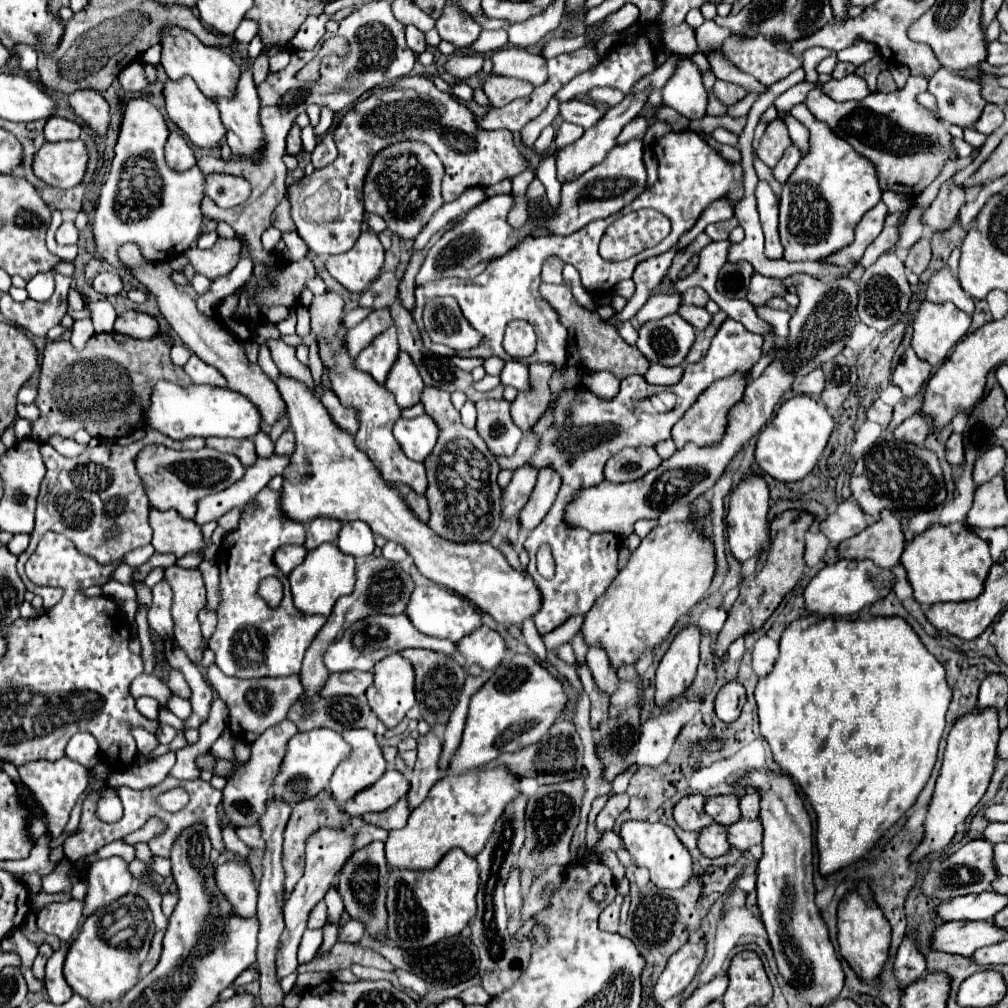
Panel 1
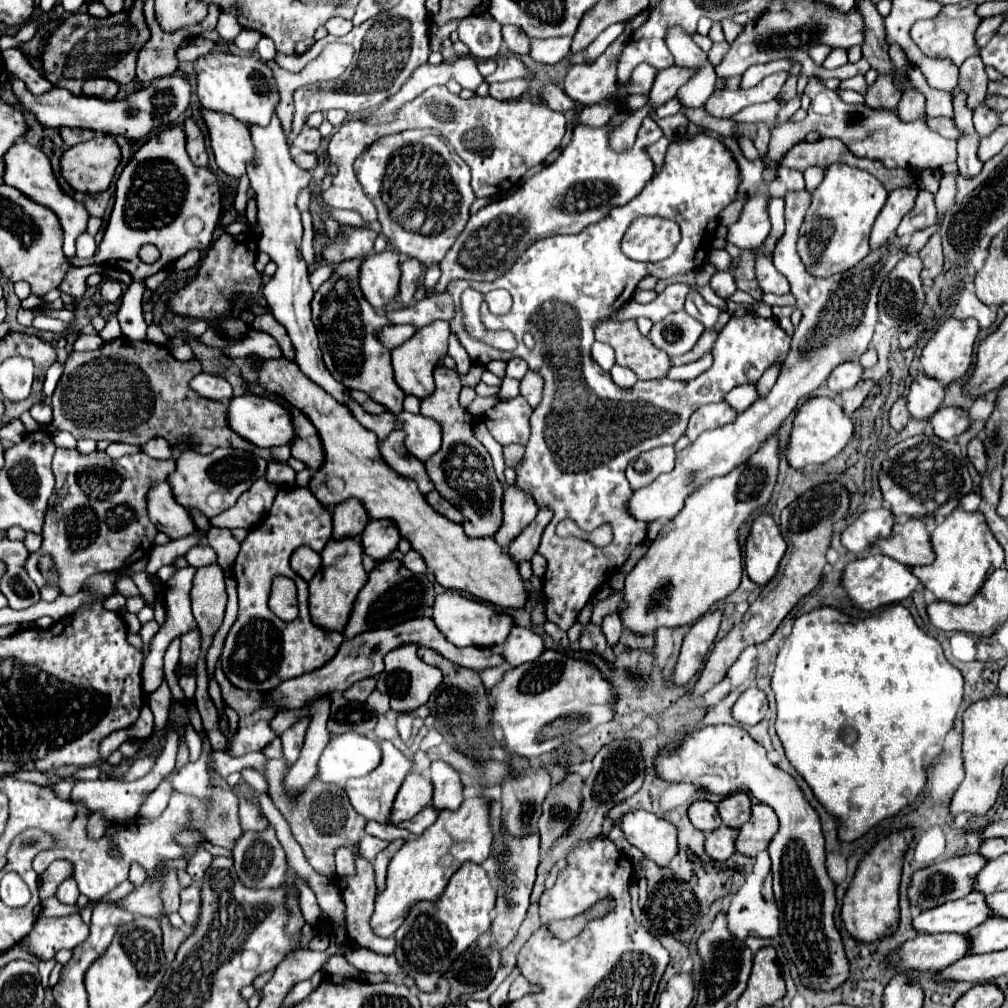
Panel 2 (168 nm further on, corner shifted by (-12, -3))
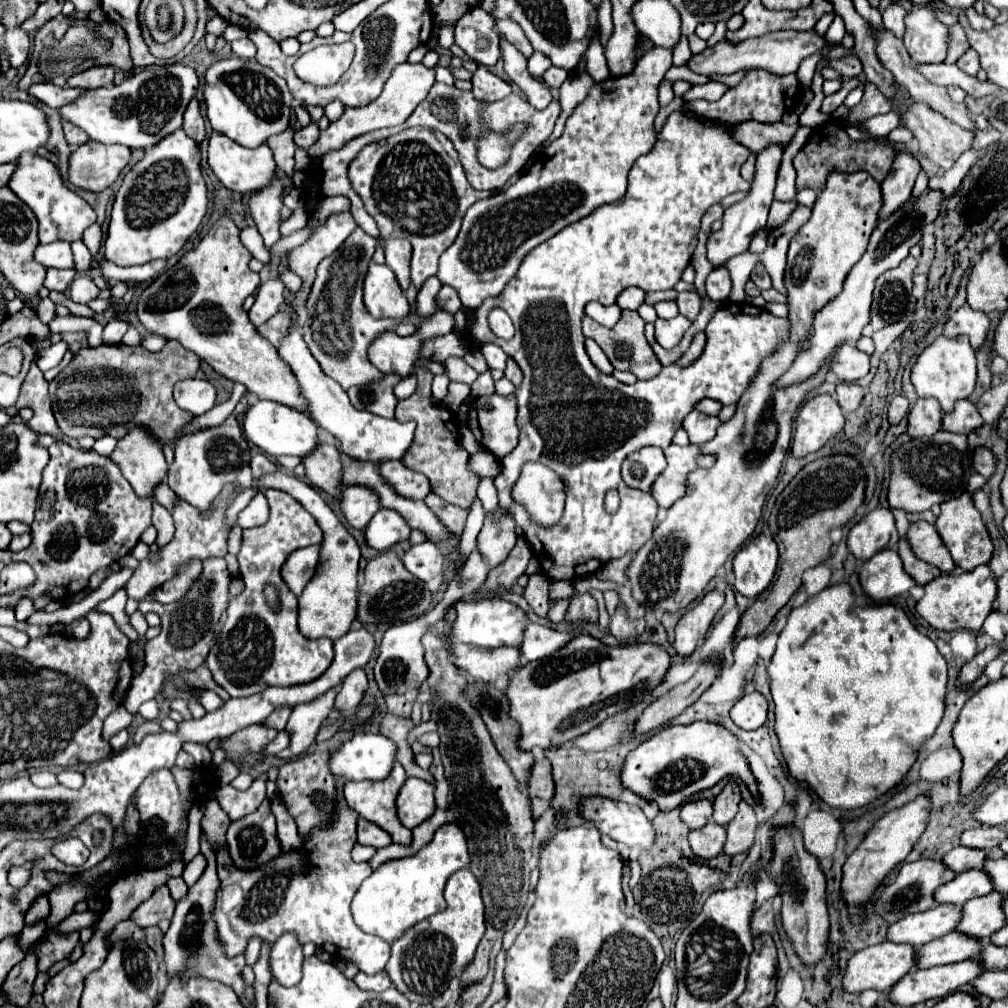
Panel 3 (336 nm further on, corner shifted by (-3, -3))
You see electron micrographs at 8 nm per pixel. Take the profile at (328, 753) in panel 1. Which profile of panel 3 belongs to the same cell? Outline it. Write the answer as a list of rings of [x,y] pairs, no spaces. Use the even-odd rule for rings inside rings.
[[[359,732],[351,740],[343,742],[331,756],[329,766],[333,776],[345,776],[349,780],[385,780],[397,762],[397,744],[383,734]]]

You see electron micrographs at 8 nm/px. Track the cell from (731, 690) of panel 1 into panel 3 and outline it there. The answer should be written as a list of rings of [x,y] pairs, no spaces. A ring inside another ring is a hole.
[[[759,692],[745,694],[731,710],[731,720],[743,730],[757,730],[767,722],[767,700]]]

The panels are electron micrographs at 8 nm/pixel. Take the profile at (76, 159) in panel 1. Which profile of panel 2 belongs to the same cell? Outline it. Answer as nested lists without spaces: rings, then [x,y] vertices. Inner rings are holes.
[[[96,134],[92,140],[80,142],[80,144],[72,146],[72,148],[68,148],[64,152],[64,156],[60,156],[60,174],[74,190],[94,194],[94,192],[102,192],[102,190],[108,188],[118,162],[120,162],[118,144],[110,136]]]

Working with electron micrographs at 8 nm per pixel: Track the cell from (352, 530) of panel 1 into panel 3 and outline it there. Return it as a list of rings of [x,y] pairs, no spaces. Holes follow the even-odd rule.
[[[381,508],[365,526],[363,534],[367,544],[381,552],[391,548],[397,542],[407,540],[411,534],[411,528],[407,528],[407,522],[403,520],[403,516],[399,516],[399,512],[391,508]]]

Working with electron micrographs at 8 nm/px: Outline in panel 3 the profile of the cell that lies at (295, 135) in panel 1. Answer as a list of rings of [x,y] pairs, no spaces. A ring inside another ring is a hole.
[[[311,122],[309,126],[305,126],[299,132],[295,132],[295,144],[299,148],[309,148],[311,144],[315,144],[317,138],[319,138],[319,126],[317,126],[317,122]]]

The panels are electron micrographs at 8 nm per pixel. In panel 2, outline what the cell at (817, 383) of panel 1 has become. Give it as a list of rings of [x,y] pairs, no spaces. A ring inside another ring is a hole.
[[[844,362],[832,370],[832,374],[826,380],[826,386],[832,392],[840,394],[848,388],[854,388],[854,384],[862,378],[862,374],[864,374],[864,368],[858,362]]]

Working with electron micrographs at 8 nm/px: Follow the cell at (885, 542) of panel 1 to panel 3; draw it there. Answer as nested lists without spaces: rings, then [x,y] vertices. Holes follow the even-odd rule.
[[[913,522],[907,530],[907,540],[917,554],[917,558],[927,560],[929,564],[937,566],[941,572],[949,574],[955,570],[955,562],[951,560],[951,554],[947,552],[947,546],[943,544],[937,528],[927,522]]]

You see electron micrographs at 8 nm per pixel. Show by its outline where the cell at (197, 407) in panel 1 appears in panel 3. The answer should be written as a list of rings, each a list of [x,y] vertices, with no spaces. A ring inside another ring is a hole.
[[[259,400],[247,410],[243,428],[245,428],[247,438],[253,444],[257,444],[261,450],[265,450],[269,456],[291,454],[291,456],[305,458],[319,446],[319,436],[317,436],[319,428],[305,412],[299,412],[295,408],[269,402],[269,400]]]

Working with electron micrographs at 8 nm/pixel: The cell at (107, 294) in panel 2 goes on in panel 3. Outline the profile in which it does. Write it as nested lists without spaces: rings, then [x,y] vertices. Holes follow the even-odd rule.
[[[77,276],[69,286],[69,298],[77,304],[87,304],[99,296],[99,288],[89,276]]]

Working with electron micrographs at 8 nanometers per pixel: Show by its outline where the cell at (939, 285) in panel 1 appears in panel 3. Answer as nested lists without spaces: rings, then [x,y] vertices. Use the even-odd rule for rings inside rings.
[[[967,304],[959,308],[945,324],[943,336],[955,338],[955,336],[967,336],[971,340],[971,346],[979,350],[989,334],[989,318],[983,312],[971,310]]]

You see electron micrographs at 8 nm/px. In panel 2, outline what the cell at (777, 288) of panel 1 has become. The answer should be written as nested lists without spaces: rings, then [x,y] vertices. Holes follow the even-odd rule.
[[[760,256],[756,260],[756,278],[764,292],[772,292],[772,294],[788,294],[790,292],[788,280],[784,280],[784,276],[780,276],[780,272],[774,268],[772,260],[768,260],[768,258]]]

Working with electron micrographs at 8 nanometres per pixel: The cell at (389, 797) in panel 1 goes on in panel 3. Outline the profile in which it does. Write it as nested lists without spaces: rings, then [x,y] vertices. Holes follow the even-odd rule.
[[[407,778],[397,798],[401,824],[407,828],[415,828],[423,820],[431,818],[435,808],[435,786],[419,778]]]

